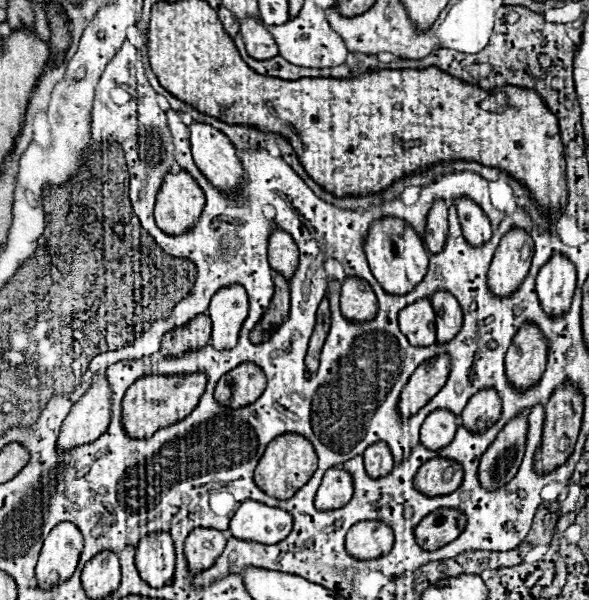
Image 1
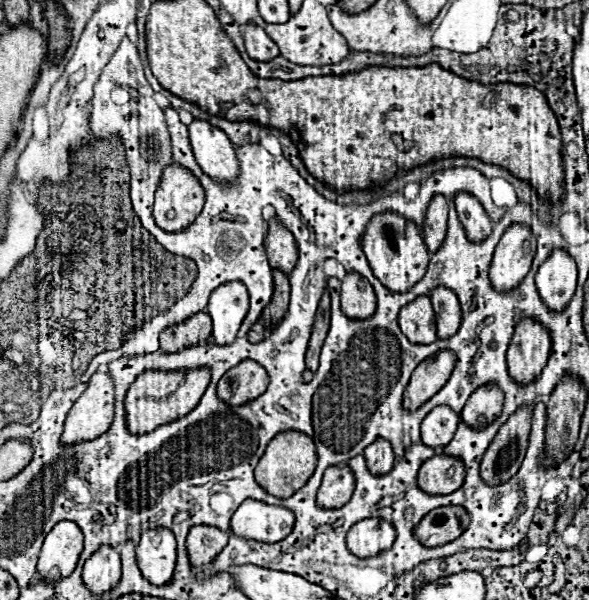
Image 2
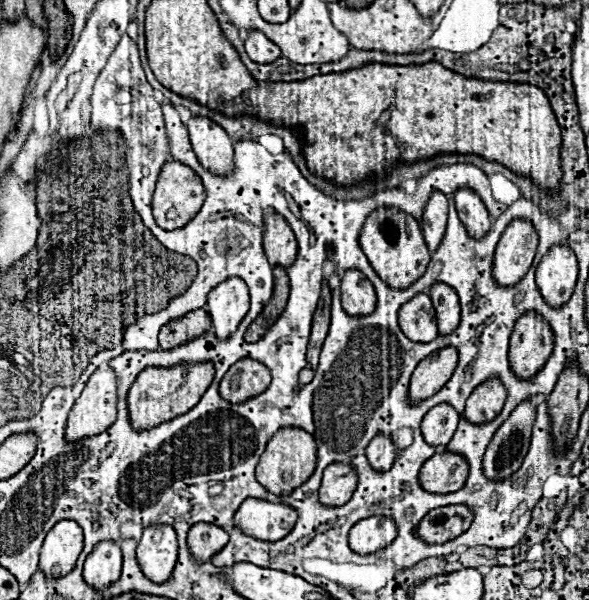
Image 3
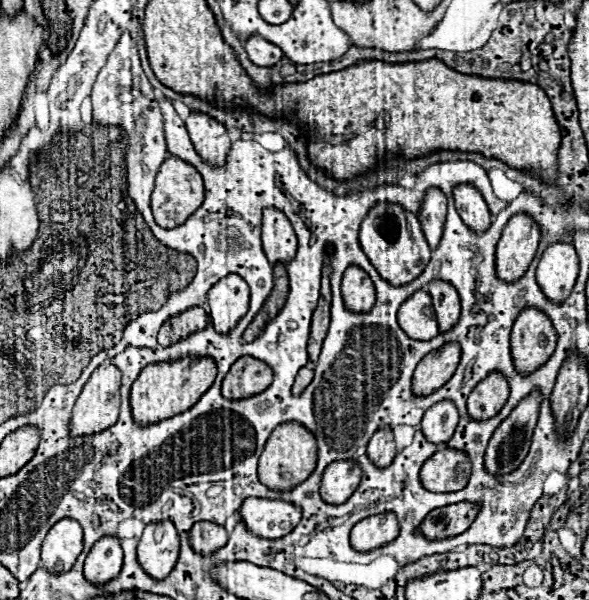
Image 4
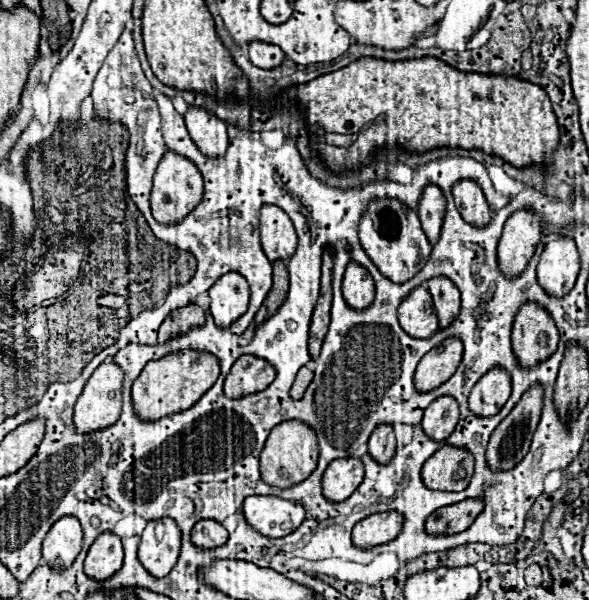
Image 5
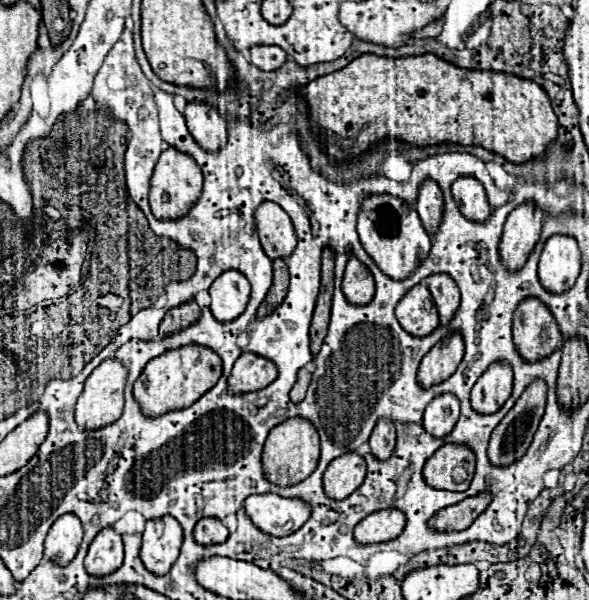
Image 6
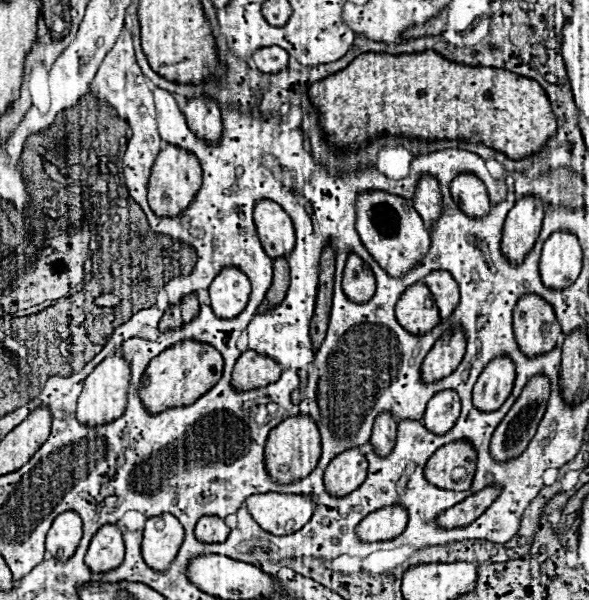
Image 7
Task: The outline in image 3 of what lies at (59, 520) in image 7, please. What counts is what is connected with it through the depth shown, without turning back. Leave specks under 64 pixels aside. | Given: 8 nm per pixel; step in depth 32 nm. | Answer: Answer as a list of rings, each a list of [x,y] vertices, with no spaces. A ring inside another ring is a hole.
[[[60,520],[48,532],[42,552],[40,552],[40,570],[52,578],[68,574],[78,554],[82,552],[82,528],[74,520]]]

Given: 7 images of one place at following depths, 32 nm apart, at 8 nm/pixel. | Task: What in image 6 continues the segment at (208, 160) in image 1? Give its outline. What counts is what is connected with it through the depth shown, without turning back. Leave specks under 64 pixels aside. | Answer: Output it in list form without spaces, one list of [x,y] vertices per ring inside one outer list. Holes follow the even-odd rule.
[[[194,100],[186,104],[184,116],[190,134],[204,150],[214,152],[226,144],[226,122],[220,118],[218,108]]]

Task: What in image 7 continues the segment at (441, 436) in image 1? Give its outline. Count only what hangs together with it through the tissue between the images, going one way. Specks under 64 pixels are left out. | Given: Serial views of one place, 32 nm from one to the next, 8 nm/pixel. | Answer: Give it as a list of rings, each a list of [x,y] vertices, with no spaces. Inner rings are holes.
[[[442,390],[428,400],[424,424],[430,432],[444,434],[460,416],[460,396],[456,390]]]

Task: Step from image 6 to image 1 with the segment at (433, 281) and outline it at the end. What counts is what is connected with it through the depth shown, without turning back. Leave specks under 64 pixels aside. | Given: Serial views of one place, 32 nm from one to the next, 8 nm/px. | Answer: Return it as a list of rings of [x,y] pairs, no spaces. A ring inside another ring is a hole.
[[[446,290],[434,292],[430,300],[436,312],[436,340],[448,342],[452,336],[456,336],[456,332],[460,332],[462,324],[462,310],[458,306],[458,300]]]

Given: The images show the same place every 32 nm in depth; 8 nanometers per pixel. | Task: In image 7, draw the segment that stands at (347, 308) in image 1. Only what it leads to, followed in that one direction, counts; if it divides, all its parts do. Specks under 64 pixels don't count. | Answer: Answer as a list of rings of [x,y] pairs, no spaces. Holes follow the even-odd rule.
[[[352,254],[346,262],[342,288],[344,288],[346,296],[356,302],[364,302],[374,296],[374,290],[376,290],[374,272],[358,254]]]

